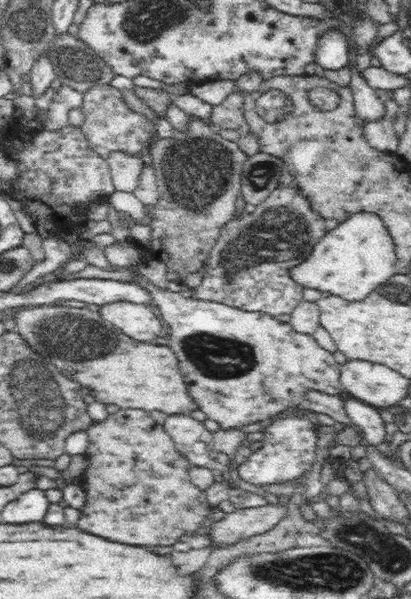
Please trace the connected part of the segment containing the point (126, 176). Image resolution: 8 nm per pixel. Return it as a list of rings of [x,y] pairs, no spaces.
[[[113,152],[107,159],[115,186],[115,191],[131,192],[138,188],[140,175],[145,164],[139,157]]]

